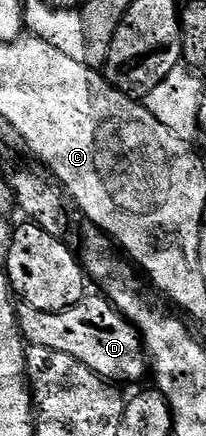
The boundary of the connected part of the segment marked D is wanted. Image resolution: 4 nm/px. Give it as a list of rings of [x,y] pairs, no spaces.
[[[86,293],[79,304],[63,312],[39,312],[39,308],[18,305],[17,324],[21,328],[21,336],[26,343],[34,346],[55,348],[55,352],[75,356],[79,364],[87,364],[91,372],[114,384],[137,382],[150,369],[141,333],[116,310],[108,298],[97,294]]]

